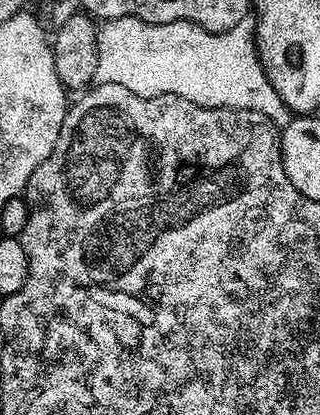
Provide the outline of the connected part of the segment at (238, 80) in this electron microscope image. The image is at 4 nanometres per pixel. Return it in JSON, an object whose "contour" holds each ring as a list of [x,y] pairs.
{"contour":[[[134,17],[109,19],[96,32],[96,48],[96,83],[122,85],[122,89],[130,89],[130,93],[139,95],[186,97],[186,101],[194,101],[203,107],[229,107],[262,113],[262,117],[266,117],[277,129],[283,129],[289,121],[288,106],[282,101],[282,97],[278,97],[278,93],[274,93],[274,85],[270,85],[260,64],[260,57],[256,54],[254,23],[251,18],[238,21],[238,25],[234,25],[234,29],[229,31],[207,31],[197,23],[186,21],[147,23]]]}

